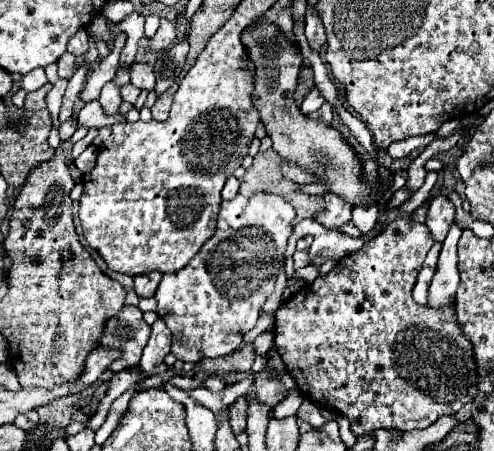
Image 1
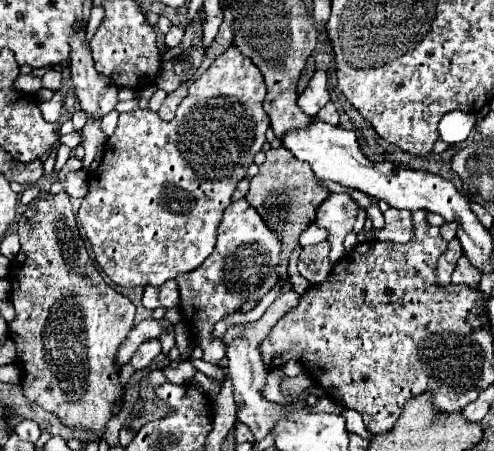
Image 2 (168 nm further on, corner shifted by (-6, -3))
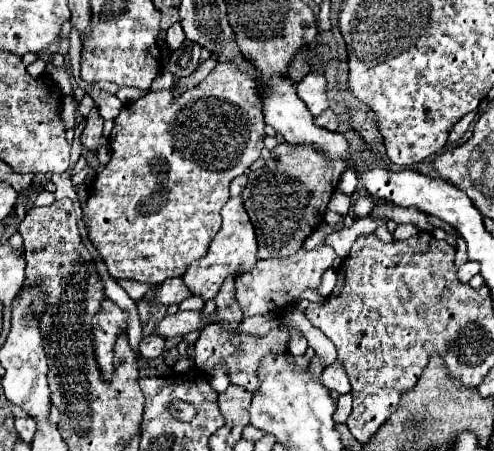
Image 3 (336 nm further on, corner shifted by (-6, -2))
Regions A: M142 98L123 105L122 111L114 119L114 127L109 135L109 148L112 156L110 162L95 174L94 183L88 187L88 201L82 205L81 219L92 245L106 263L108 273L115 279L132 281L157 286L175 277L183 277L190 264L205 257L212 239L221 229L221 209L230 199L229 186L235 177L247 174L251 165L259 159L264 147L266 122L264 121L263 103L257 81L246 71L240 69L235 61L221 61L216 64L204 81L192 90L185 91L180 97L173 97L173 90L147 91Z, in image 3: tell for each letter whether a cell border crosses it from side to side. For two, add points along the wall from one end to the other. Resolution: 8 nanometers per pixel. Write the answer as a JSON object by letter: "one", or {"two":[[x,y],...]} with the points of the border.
{"A":"one"}

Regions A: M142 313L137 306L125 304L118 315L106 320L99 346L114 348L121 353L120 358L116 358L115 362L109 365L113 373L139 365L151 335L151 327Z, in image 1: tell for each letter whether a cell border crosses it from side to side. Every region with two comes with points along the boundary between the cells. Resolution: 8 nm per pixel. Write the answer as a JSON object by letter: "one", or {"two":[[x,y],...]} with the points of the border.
{"A":"one"}

